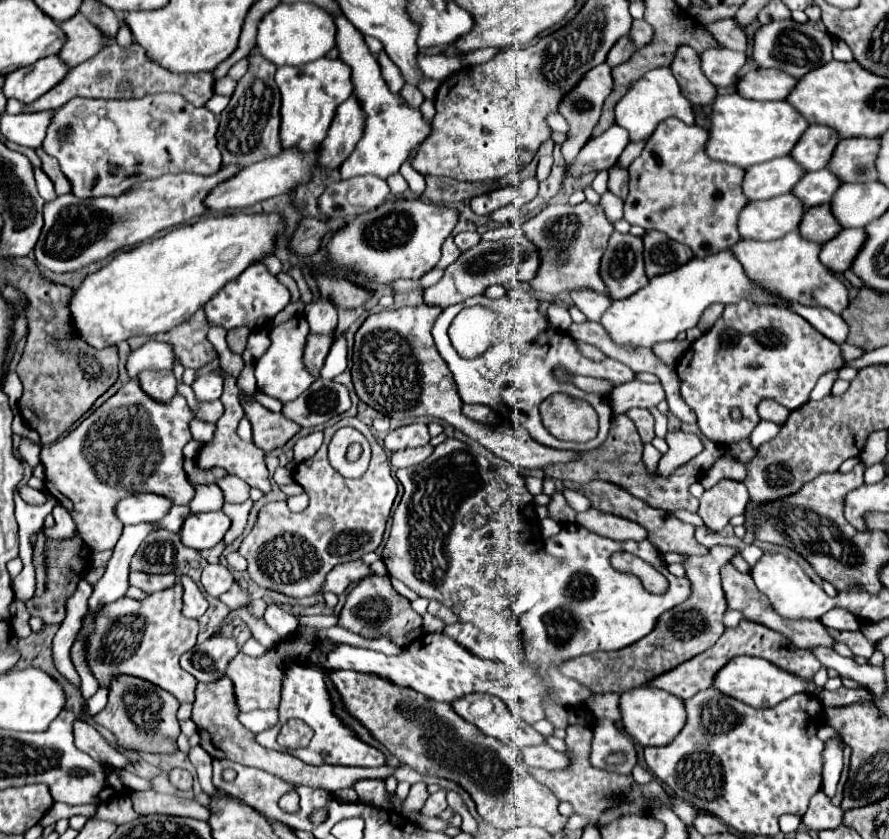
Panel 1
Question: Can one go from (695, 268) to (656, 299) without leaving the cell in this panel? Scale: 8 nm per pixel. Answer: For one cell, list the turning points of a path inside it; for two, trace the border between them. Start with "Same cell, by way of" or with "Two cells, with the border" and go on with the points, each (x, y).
Same cell, by way of (665, 293)

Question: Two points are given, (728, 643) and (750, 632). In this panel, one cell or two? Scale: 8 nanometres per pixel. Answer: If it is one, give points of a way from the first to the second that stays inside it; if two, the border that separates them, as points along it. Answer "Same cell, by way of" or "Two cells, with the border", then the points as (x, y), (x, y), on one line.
Same cell, by way of (739, 640)

